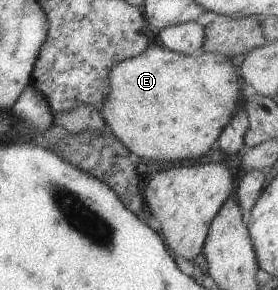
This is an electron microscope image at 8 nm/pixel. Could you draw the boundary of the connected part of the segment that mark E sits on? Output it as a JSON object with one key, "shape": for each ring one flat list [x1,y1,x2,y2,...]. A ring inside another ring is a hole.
{"shape":[[149,43,140,55,119,61,109,69,109,88,100,113,106,132,116,137,137,160,196,159,214,146,212,143,239,107,243,82,236,67,224,54,203,51,184,55]]}

